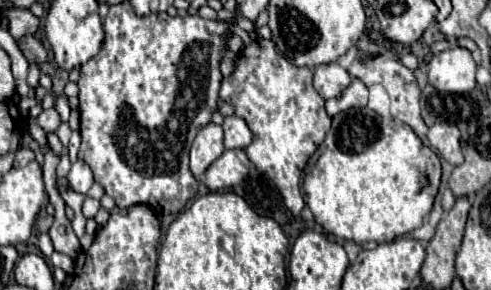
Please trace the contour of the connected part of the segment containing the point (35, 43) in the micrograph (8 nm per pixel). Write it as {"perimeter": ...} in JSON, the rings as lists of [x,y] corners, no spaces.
{"perimeter":[[[26,35],[20,41],[20,49],[22,49],[22,53],[28,61],[38,61],[40,63],[40,71],[52,75],[54,67],[48,63],[48,51],[42,47],[42,43],[34,35]]]}

